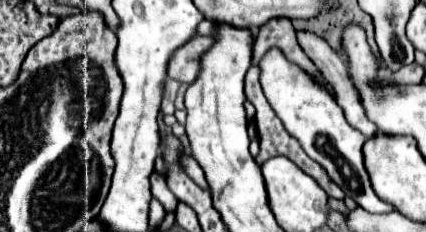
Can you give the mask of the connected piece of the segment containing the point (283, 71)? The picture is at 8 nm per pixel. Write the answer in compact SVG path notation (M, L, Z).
M277 47L269 49L257 63L257 67L261 69L259 79L269 105L273 107L289 135L301 143L305 153L313 161L317 161L329 173L329 177L345 191L345 195L355 199L355 203L365 211L369 213L393 211L395 207L389 207L389 203L377 199L375 191L371 189L369 175L363 167L361 151L367 139L361 135L361 131L347 123L343 109L337 105L337 101L321 85L317 85L299 65L287 61L283 51Z

